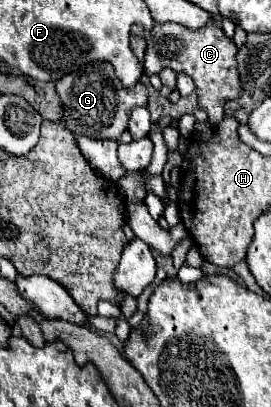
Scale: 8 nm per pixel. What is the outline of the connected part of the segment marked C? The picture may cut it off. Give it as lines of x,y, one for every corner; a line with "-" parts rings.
210,21
202,29
188,29
178,23
164,23
164,25
154,25
152,31
146,31
142,25
132,27
134,35
144,35
148,41
146,53
144,53
144,69
148,75
160,73
160,69
170,67
176,73
186,73
194,85
196,93
200,99
206,99
206,105
198,105
208,113
208,121
212,127
216,127
222,121
224,115
224,103
238,99
242,95
242,83
240,83
240,73
238,73
238,63
236,63
236,45
232,39
228,39
222,29

